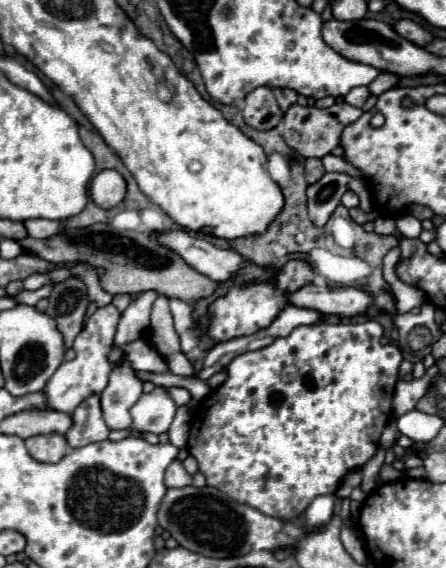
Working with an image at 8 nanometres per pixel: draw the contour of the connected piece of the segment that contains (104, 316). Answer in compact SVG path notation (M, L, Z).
M109 303L105 307L99 307L87 319L83 331L73 341L73 349L77 357L73 361L63 361L61 367L55 371L55 375L49 379L49 383L43 389L51 409L71 413L81 401L85 401L85 397L89 397L89 393L99 395L105 389L105 381L109 379L109 373L111 373L111 363L107 357L109 357L109 351L113 349L113 337L117 331L119 317L121 317L119 309L113 303Z

